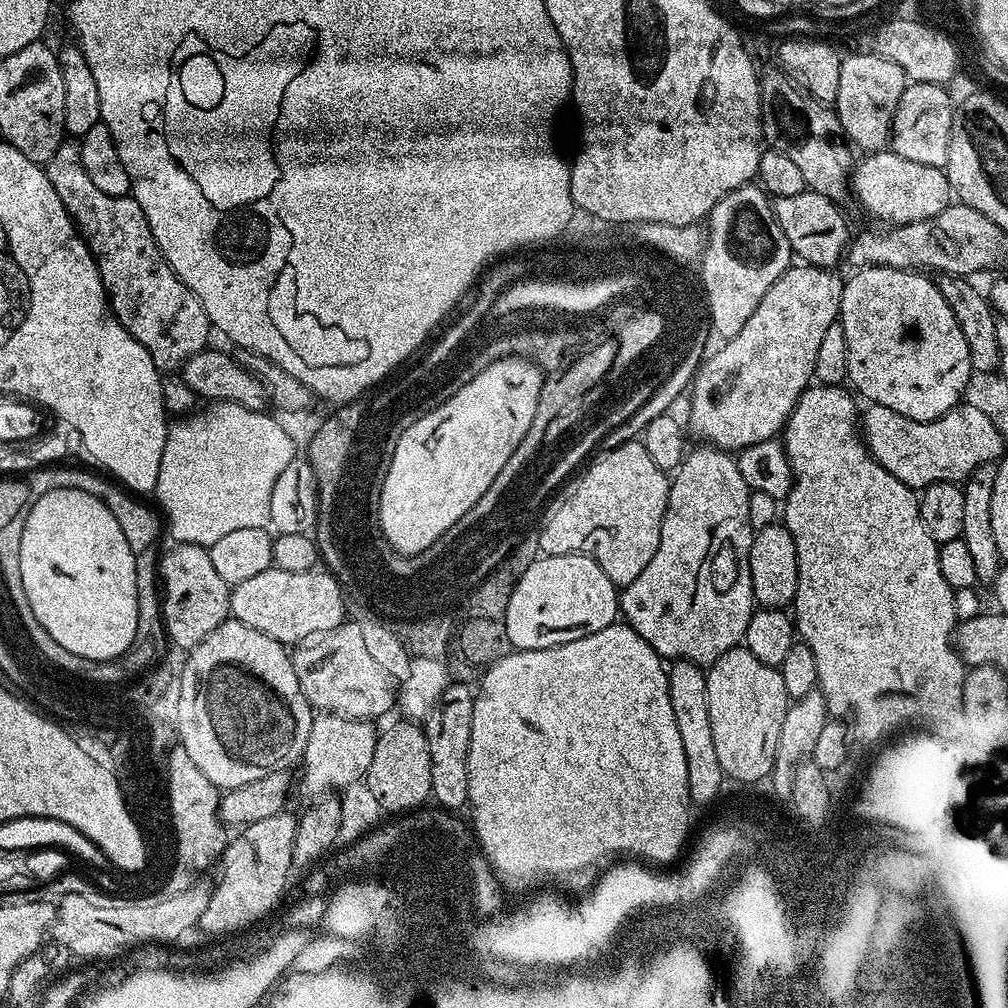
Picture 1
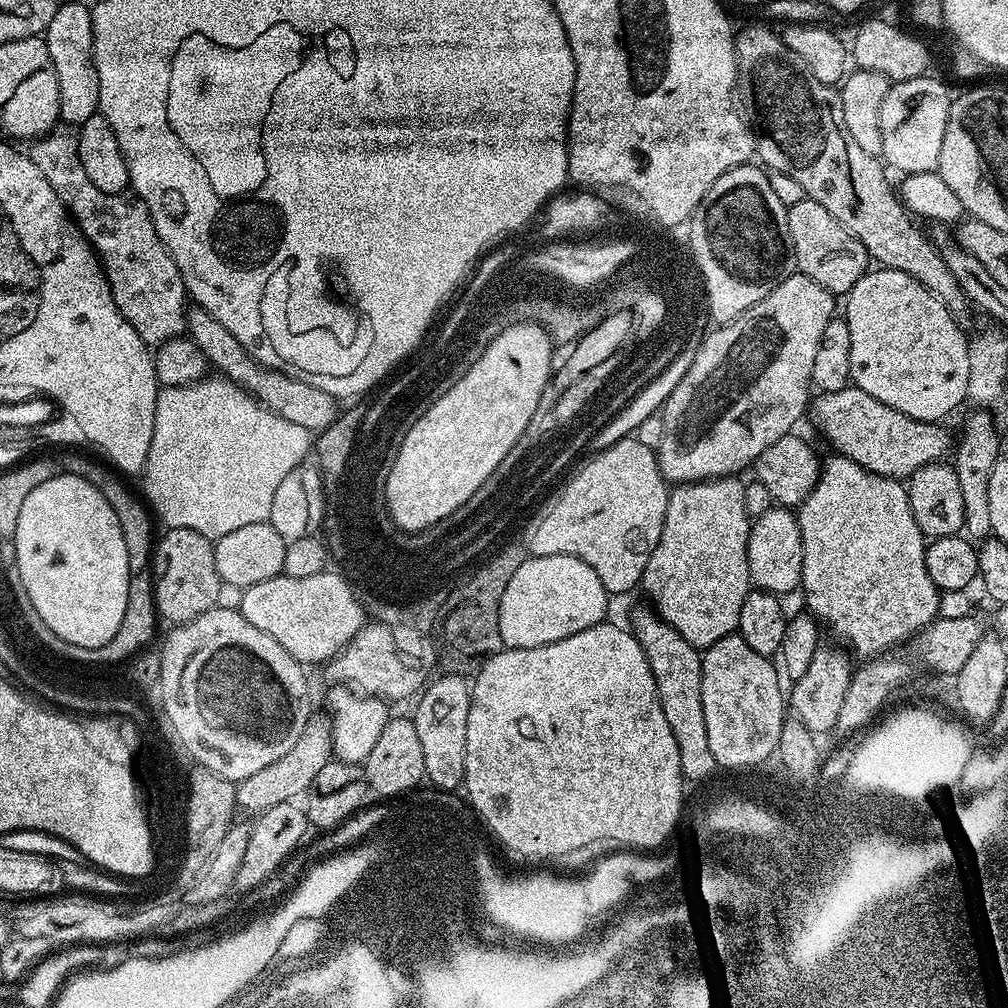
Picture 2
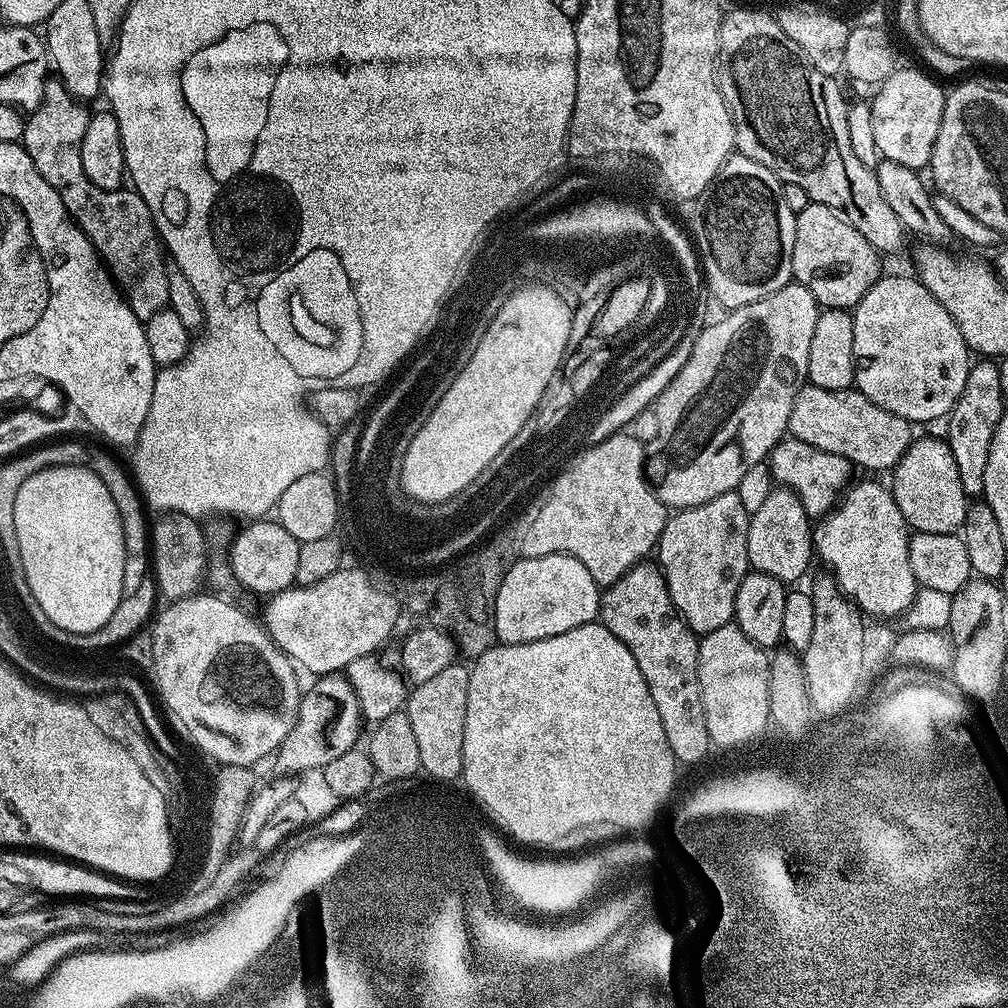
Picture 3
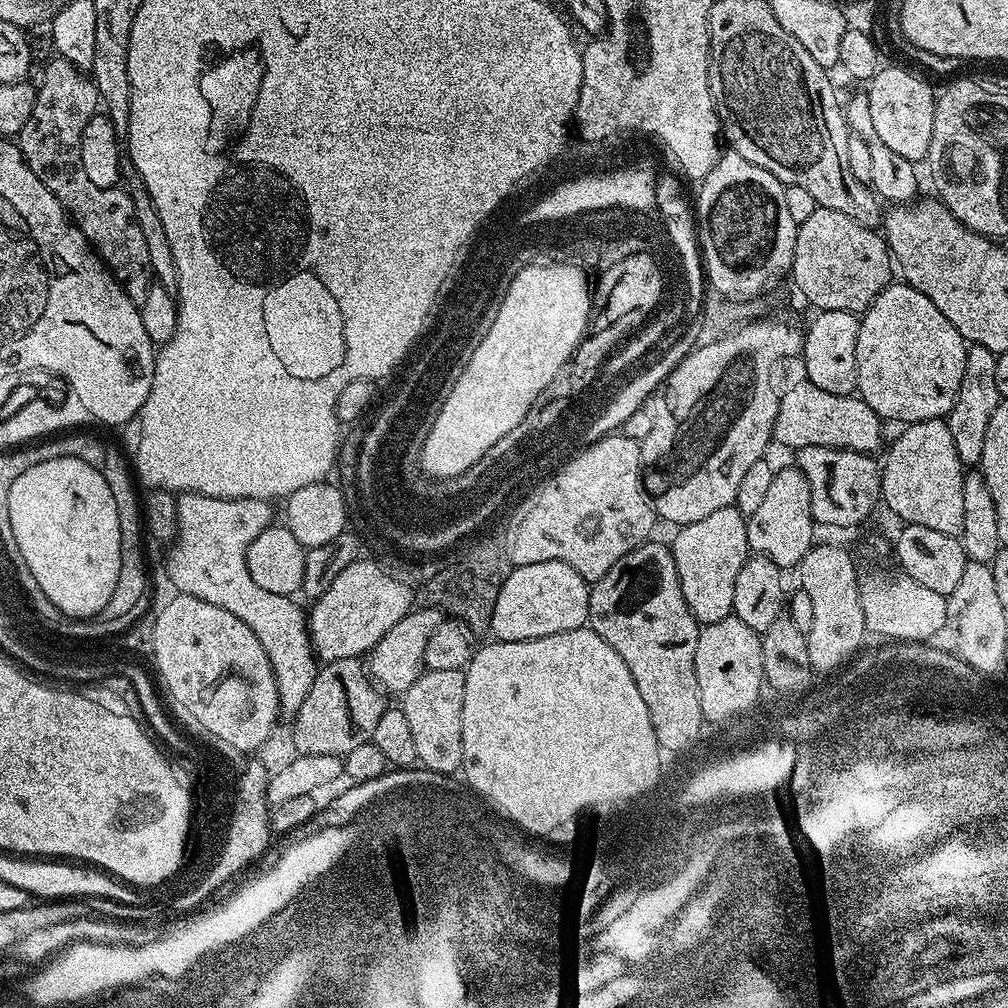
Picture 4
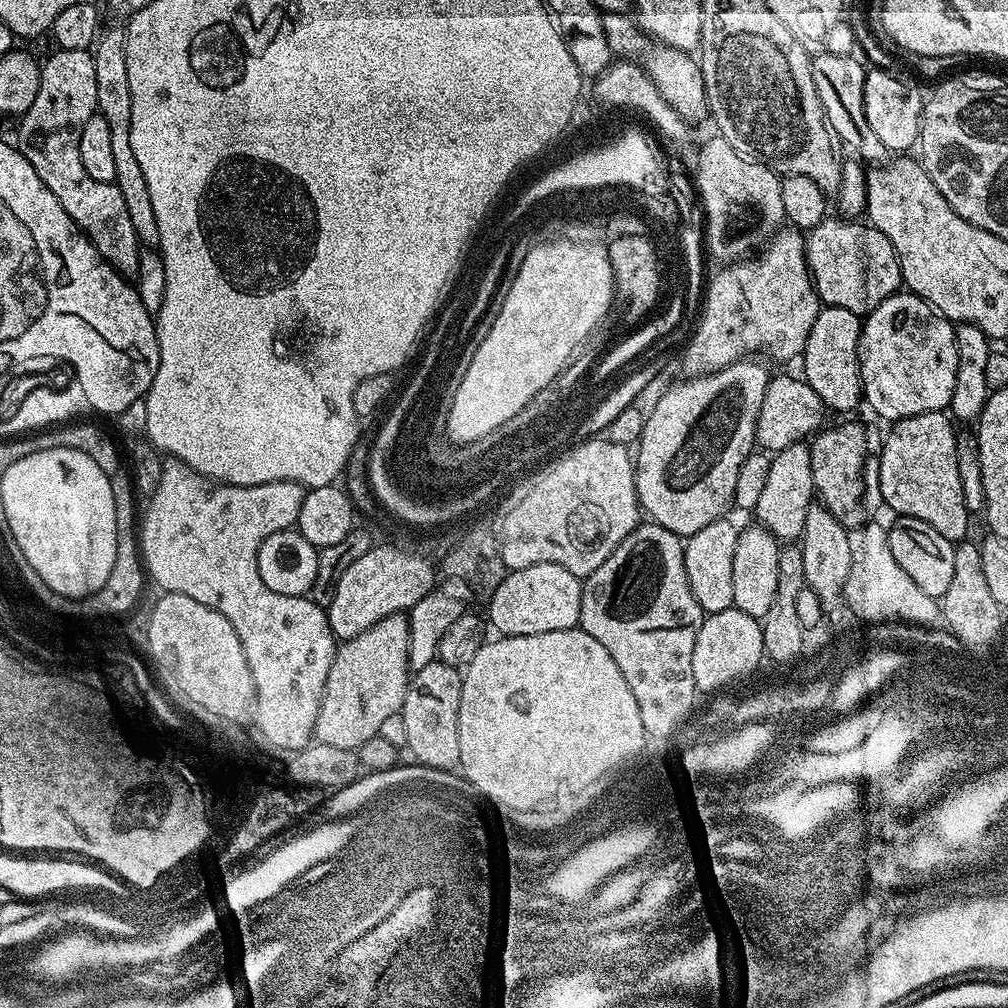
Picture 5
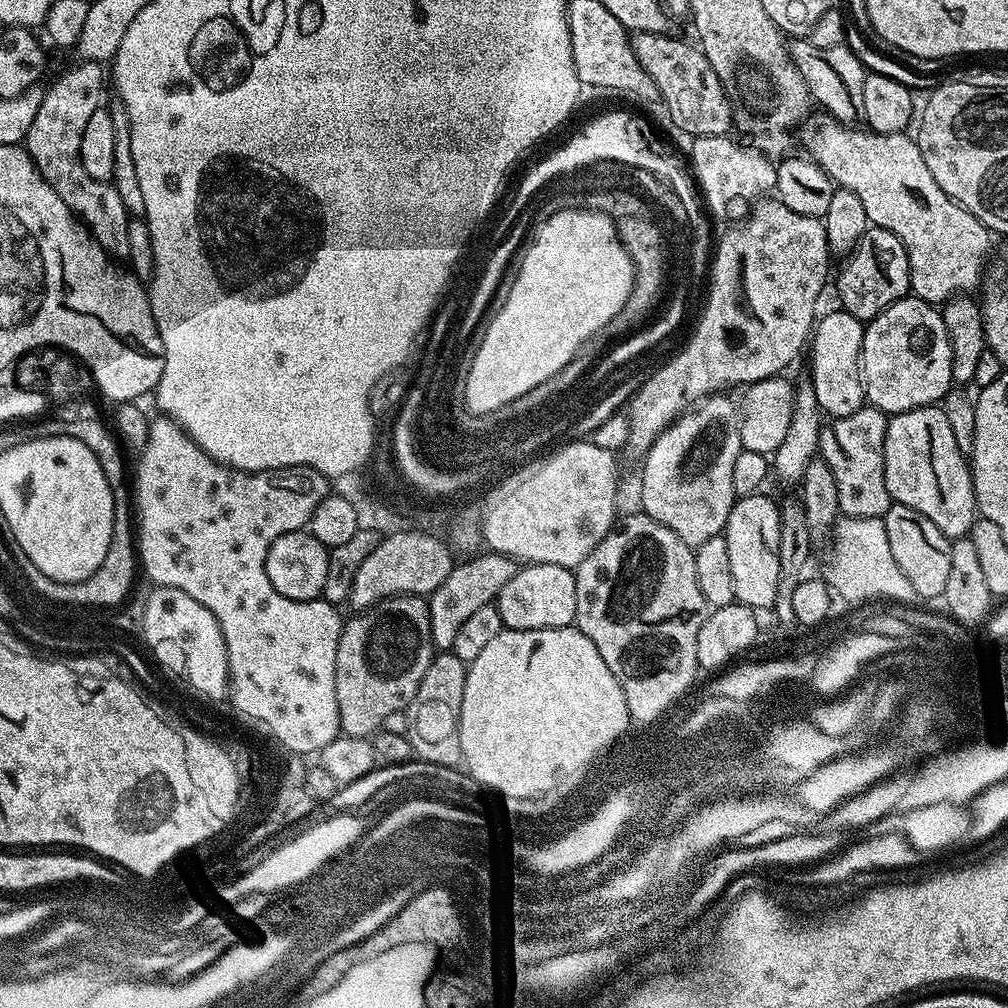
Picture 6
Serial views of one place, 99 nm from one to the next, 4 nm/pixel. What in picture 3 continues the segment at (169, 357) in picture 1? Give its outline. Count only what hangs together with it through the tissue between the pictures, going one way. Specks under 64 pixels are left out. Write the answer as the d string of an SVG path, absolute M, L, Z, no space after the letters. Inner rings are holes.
M45 80L42 102L25 119L22 147L38 174L42 174L58 198L62 198L62 206L66 206L72 221L95 246L120 295L143 322L168 308L166 260L160 257L162 244L158 239L156 221L144 199L134 190L107 192L86 178L80 161L80 143L82 134L86 134L90 112L84 108L87 107L81 101L69 95L61 80Z

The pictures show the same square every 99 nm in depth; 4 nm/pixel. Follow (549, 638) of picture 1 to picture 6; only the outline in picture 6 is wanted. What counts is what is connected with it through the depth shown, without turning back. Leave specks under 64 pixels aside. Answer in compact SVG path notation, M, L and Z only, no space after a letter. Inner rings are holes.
M530 564L521 567L502 586L494 601L505 629L542 630L567 628L576 618L576 573L571 568L553 564Z

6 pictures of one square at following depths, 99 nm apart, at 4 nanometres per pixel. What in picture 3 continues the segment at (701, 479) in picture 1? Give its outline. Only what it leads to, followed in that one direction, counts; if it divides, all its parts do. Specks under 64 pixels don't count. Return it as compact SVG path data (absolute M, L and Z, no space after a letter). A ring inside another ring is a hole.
M736 491L720 494L710 502L693 508L681 508L669 515L660 535L658 567L664 574L664 581L672 604L678 615L688 623L688 628L697 634L713 632L722 626L733 623L736 614L738 586L750 571L748 562L748 521L750 513L742 506L742 498Z

